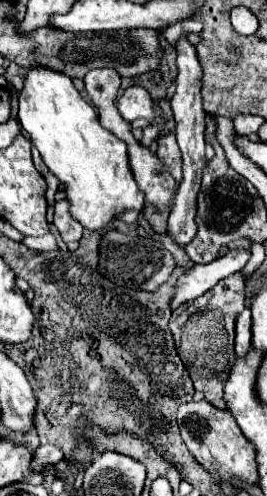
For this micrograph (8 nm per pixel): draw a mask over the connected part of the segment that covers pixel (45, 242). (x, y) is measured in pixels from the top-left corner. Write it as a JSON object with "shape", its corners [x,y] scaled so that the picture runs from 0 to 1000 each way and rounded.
{"shape":[[[180,470],[180,474],[157,474],[157,478],[90,478],[82,490],[112,502],[142,502],[142,506],[210,506],[217,502],[217,490],[210,490],[210,478]]]}

